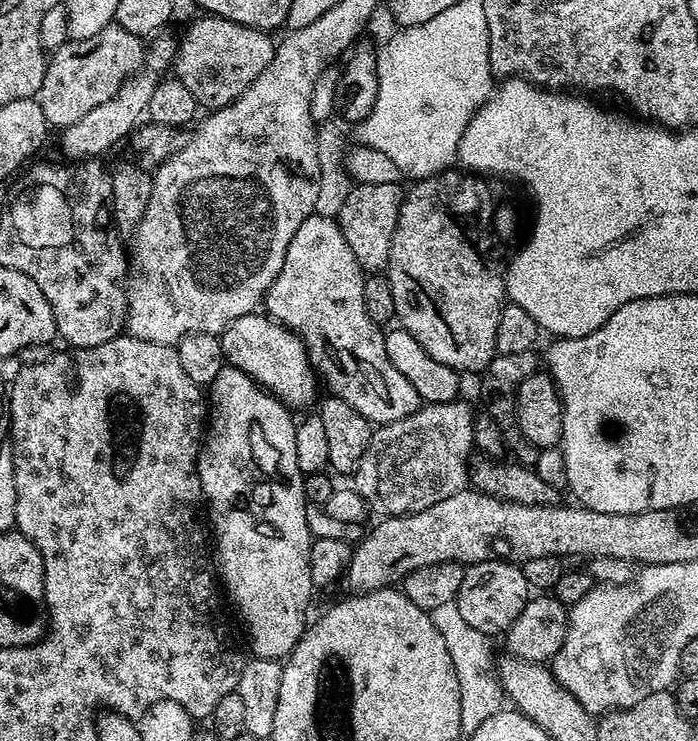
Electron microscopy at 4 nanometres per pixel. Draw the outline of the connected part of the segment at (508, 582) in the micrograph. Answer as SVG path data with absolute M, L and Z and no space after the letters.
M487 560L477 564L469 564L464 568L462 586L458 586L458 594L455 603L459 613L462 614L463 621L470 627L474 627L484 636L495 638L496 635L507 633L509 626L522 614L522 610L527 606L530 599L530 587L523 577L521 565L507 560Z

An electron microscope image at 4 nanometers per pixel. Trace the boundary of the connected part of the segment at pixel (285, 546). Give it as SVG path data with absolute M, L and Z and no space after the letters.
M225 366L218 378L214 378L210 392L216 395L216 409L210 412L198 467L206 512L212 515L210 528L216 531L214 560L218 565L218 576L226 592L228 587L248 627L248 636L252 639L251 655L262 660L283 661L296 649L296 643L306 631L304 615L314 595L310 578L313 537L306 522L305 473L298 466L298 454L294 454L297 421L292 420L293 413L281 400L264 391L237 368Z

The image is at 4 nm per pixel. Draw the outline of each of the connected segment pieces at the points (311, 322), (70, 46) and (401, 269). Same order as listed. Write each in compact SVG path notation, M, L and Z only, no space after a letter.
M313 214L298 226L298 234L290 238L290 246L286 246L286 258L282 262L282 270L278 270L278 278L270 286L262 301L262 308L278 324L296 333L304 341L308 349L308 358L318 373L319 379L328 383L328 392L342 398L358 414L362 414L373 426L393 424L412 416L422 406L418 390L394 370L390 358L386 358L386 342L381 325L375 324L366 314L366 306L362 302L362 286L366 273L358 266L358 258L354 258L354 250L342 238L342 230L335 219Z
M115 22L103 28L96 38L68 40L47 57L38 93L42 112L53 129L63 130L90 114L94 106L110 102L127 80L145 67L146 44L139 36Z
M416 182L411 186L412 189L409 187L405 191L400 207L386 269L390 290L394 290L396 320L399 327L414 334L414 338L418 338L418 346L422 346L430 358L438 358L442 366L450 366L461 374L483 373L497 356L498 318L506 303L505 281L499 271L480 268L480 260L472 256L472 248L468 248L468 244L464 244L464 236L456 232L456 224L444 216L431 185Z

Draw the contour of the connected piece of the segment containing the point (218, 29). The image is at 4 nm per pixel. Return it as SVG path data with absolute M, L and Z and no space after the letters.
M204 14L201 17L201 20L196 20L189 26L188 33L184 37L182 35L179 37L174 61L174 69L176 68L174 76L182 82L182 86L186 86L186 90L190 90L190 94L194 94L197 105L201 109L215 110L233 104L244 95L245 90L266 70L266 66L270 66L276 53L276 44L268 37L271 35L265 29L251 28L211 14Z

